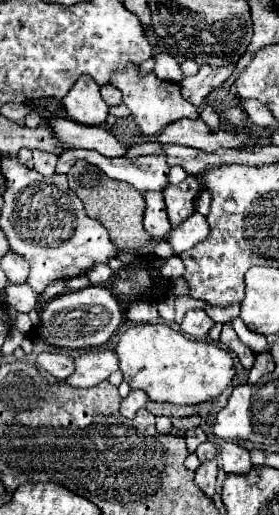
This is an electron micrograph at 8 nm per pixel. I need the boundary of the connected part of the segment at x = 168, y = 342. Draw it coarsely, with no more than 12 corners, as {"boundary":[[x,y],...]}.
{"boundary":[[133,325],[117,347],[131,389],[197,405],[223,393],[227,349],[169,325]]}

